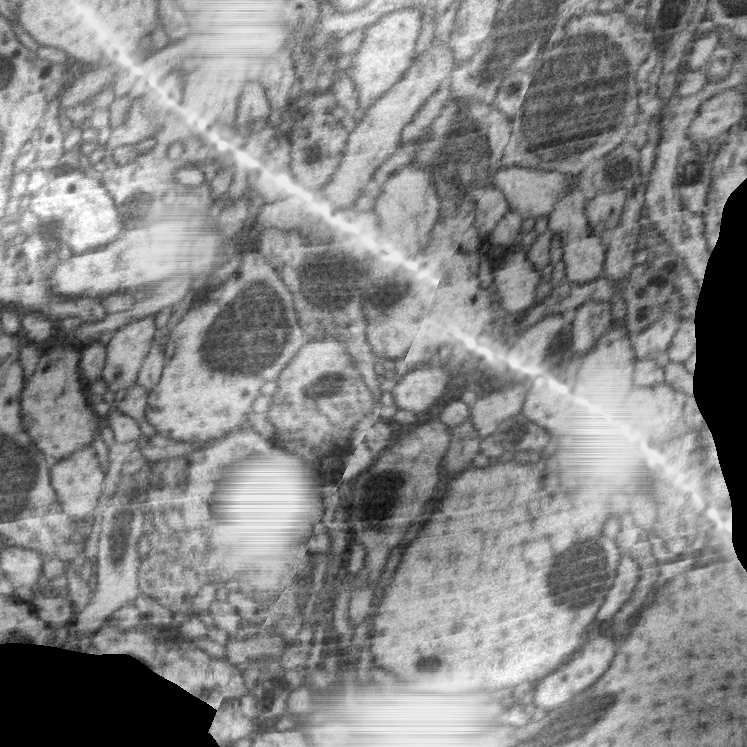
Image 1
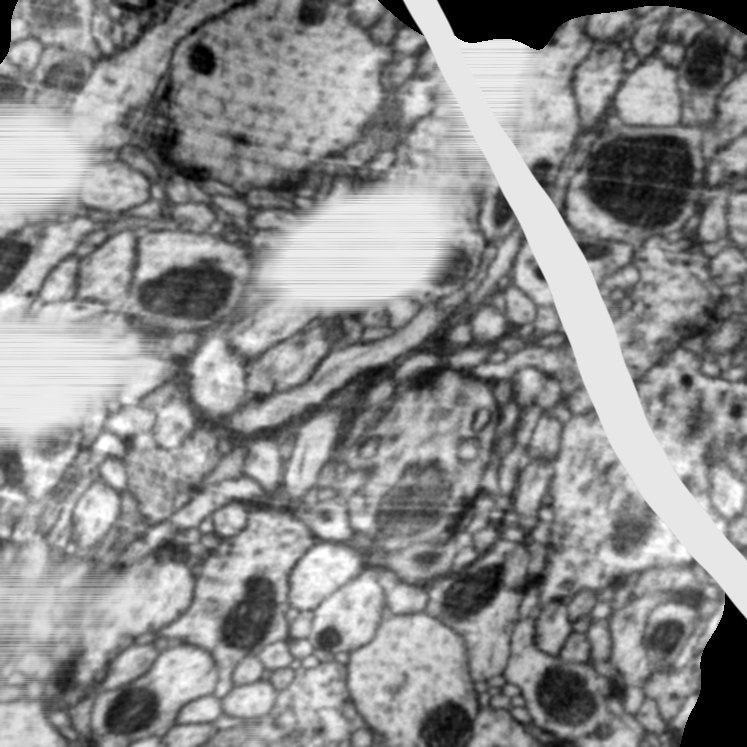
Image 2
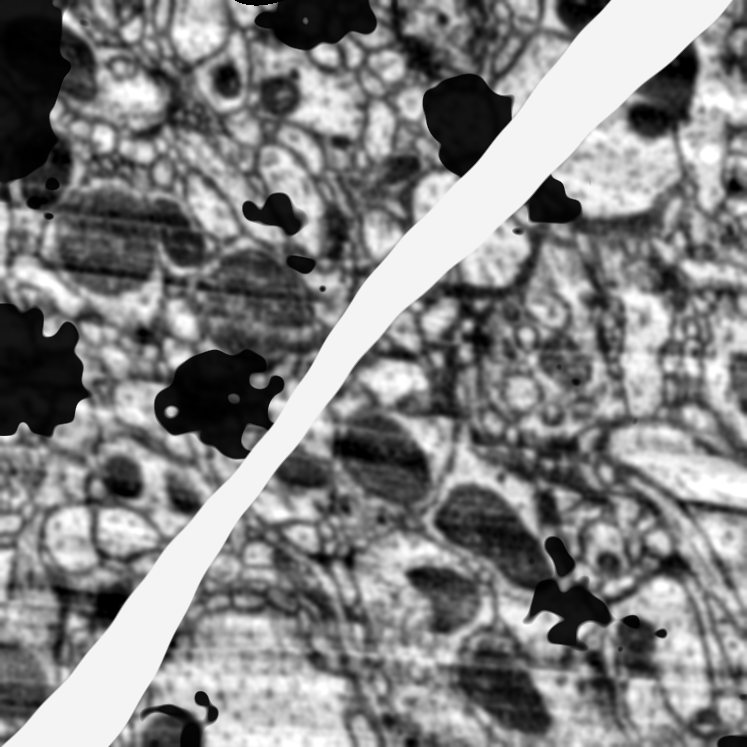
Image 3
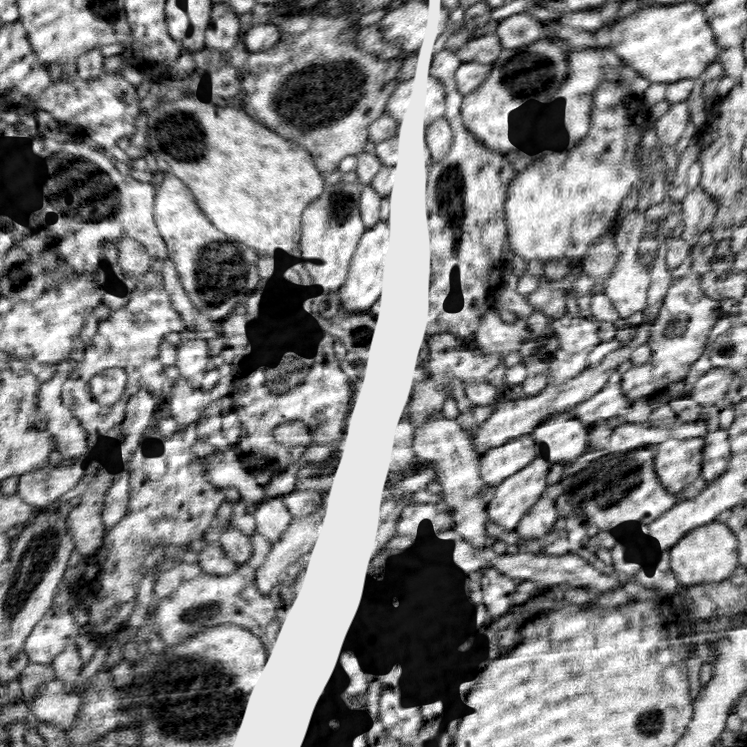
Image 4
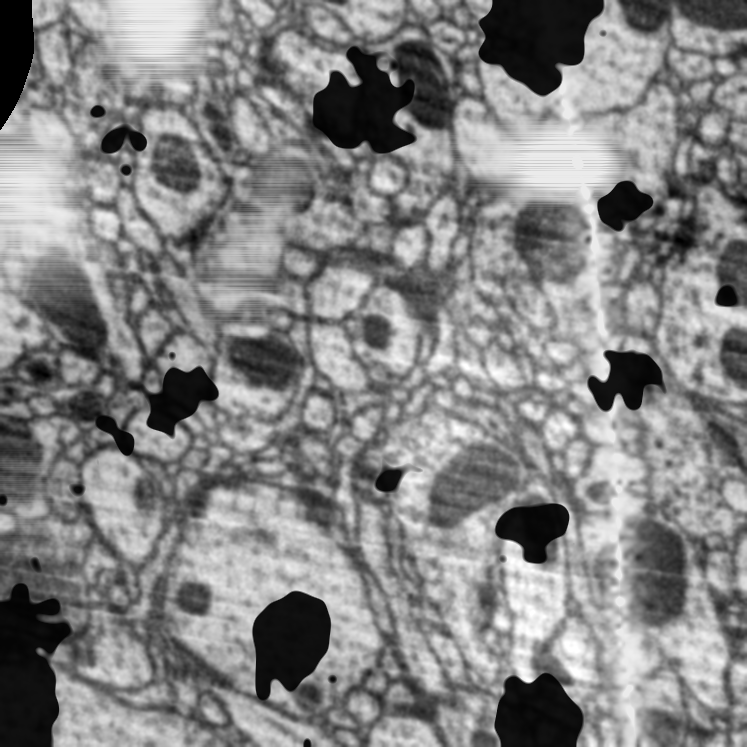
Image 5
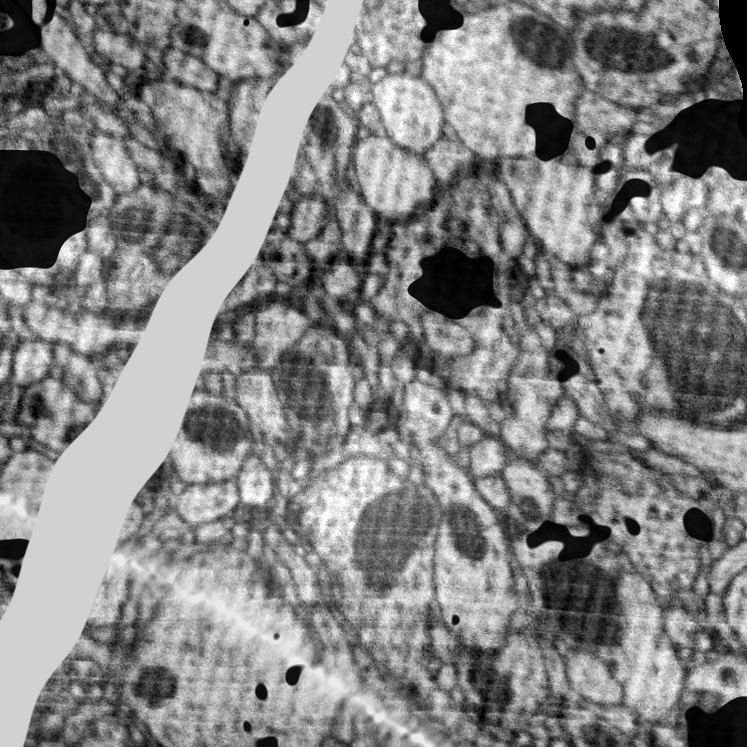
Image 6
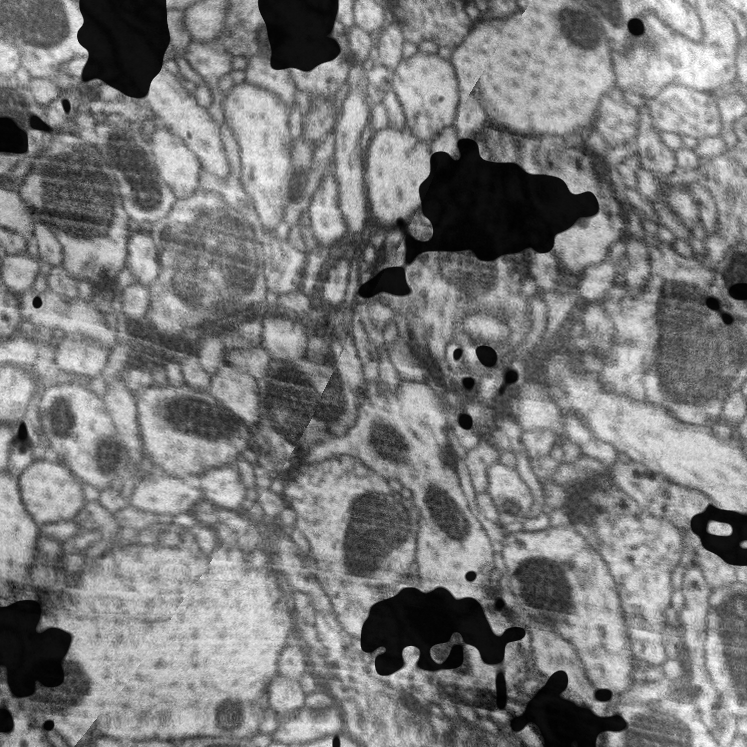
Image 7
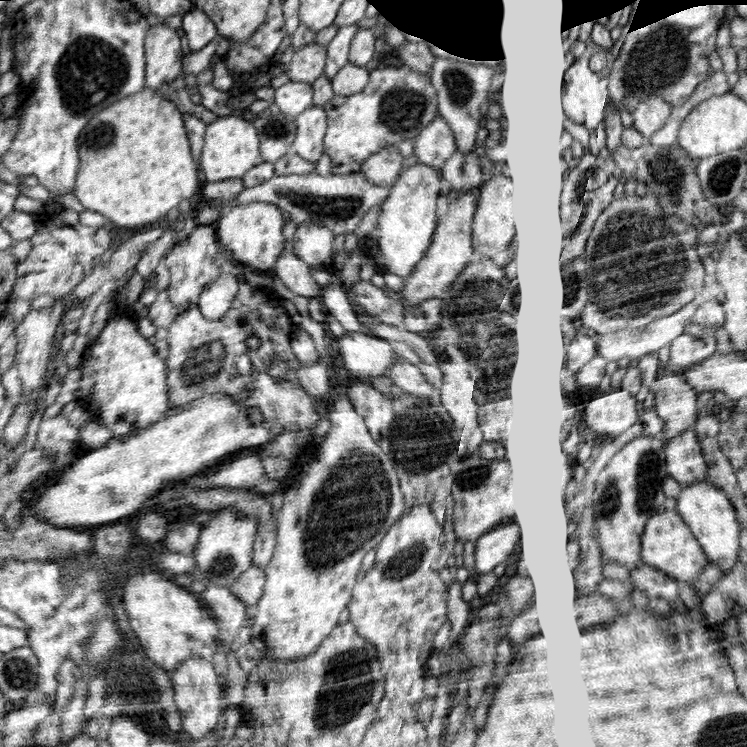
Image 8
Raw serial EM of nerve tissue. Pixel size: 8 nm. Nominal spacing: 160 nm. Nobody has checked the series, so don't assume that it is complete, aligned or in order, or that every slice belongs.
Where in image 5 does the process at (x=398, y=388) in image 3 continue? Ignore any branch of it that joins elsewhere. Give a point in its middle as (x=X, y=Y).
(x=341, y=288)

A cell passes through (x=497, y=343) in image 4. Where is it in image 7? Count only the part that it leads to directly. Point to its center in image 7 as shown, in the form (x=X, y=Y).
(x=326, y=219)

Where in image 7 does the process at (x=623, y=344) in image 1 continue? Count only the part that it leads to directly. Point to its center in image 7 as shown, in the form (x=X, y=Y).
(x=8, y=535)

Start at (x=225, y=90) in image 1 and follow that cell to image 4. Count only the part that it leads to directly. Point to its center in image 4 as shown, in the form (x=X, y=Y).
(x=369, y=270)

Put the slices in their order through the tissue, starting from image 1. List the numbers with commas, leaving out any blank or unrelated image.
1, 8, 3, 7, 6, 5, 2, 4

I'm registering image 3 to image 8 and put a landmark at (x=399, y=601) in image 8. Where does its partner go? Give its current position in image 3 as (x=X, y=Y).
(x=421, y=604)

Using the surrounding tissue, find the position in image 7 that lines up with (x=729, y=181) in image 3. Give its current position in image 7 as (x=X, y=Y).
(x=667, y=106)

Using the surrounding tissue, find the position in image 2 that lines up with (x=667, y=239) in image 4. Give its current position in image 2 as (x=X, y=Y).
(x=47, y=546)

